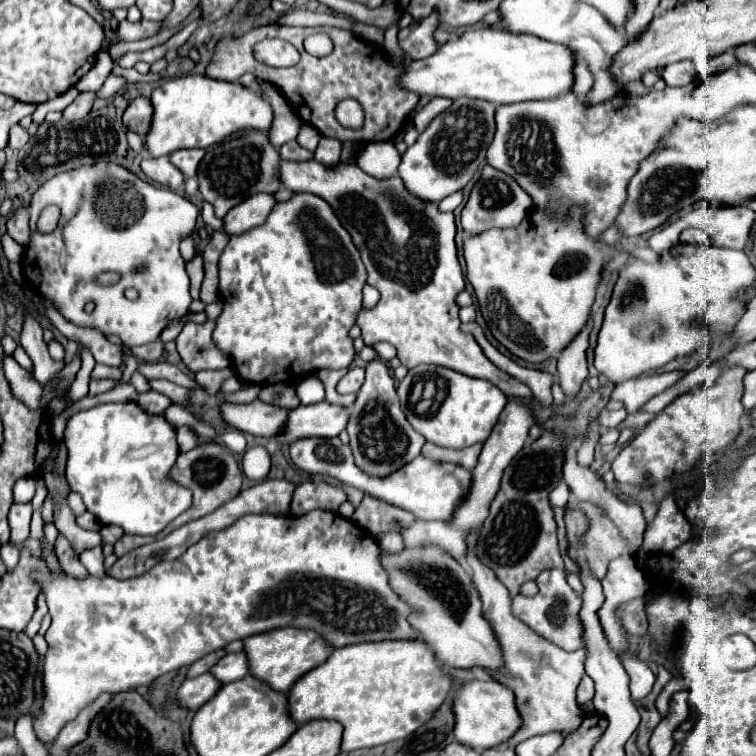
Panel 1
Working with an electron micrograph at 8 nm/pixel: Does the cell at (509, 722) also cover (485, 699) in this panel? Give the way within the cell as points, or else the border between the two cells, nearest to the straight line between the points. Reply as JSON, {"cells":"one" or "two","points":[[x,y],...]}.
{"cells":"one","points":[[495,713]]}

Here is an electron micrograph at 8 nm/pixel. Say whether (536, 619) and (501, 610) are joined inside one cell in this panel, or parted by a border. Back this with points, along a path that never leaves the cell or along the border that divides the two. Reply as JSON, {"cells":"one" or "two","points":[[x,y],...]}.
{"cells":"two","points":[[512,598],[511,609],[513,615],[533,629],[535,633],[558,645],[561,649],[570,652],[582,648]]}

